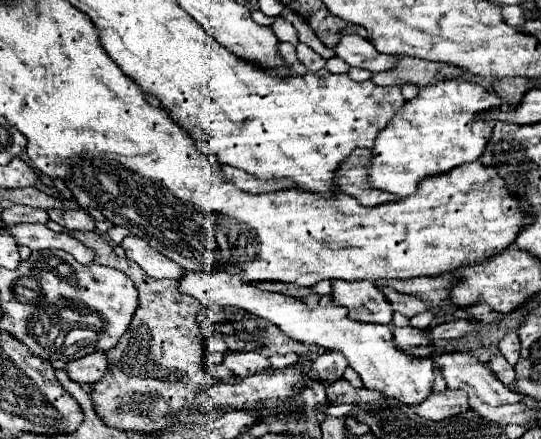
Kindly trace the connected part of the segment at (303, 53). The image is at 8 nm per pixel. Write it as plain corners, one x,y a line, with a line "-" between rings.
297,44
297,56
313,72
325,68
325,60
317,52
313,52
309,46
305,46
305,44

